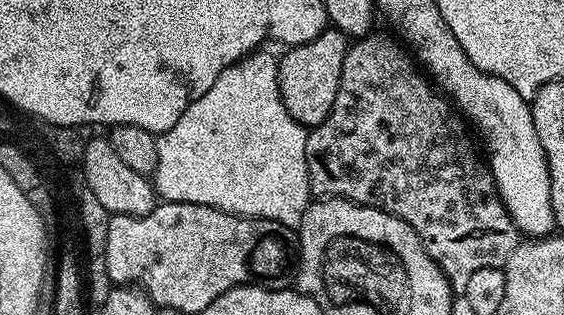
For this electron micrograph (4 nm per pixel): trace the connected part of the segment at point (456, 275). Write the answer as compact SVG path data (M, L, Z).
M372 32L367 37L350 43L347 56L343 61L341 84L337 92L337 100L333 102L331 115L320 126L310 127L307 135L305 152L311 177L311 193L315 196L344 198L362 206L372 206L405 220L405 224L413 227L417 236L425 243L431 259L443 269L443 275L449 280L452 291L461 292L465 284L469 284L469 276L473 276L477 268L506 266L513 248L517 248L520 244L521 232L515 227L515 221L511 219L511 214L501 200L499 189L495 187L495 181L491 175L490 165L484 161L481 154L475 151L475 146L471 143L470 136L467 135L468 127L457 113L456 107L438 89L433 88L432 83L421 73L416 59L394 37L391 38L382 38L379 32Z

